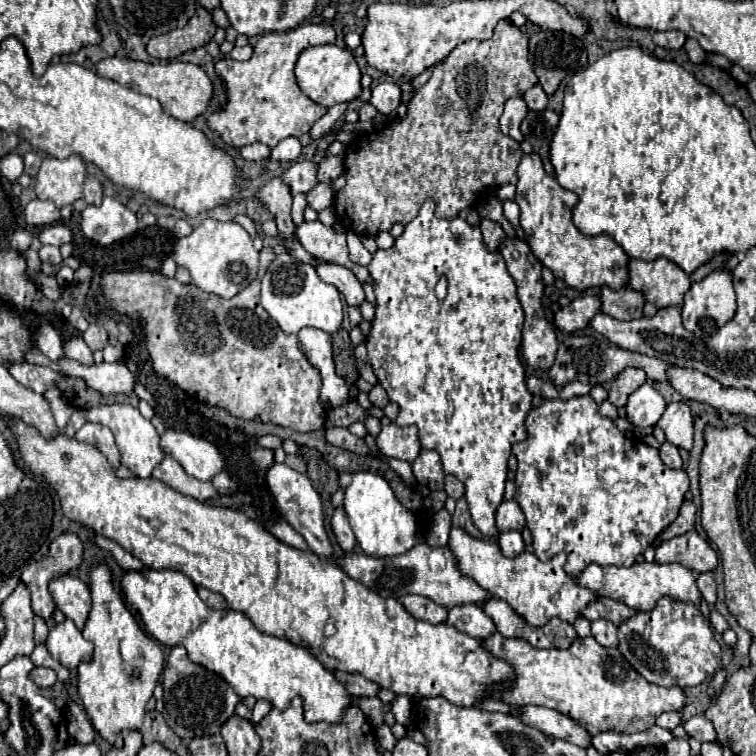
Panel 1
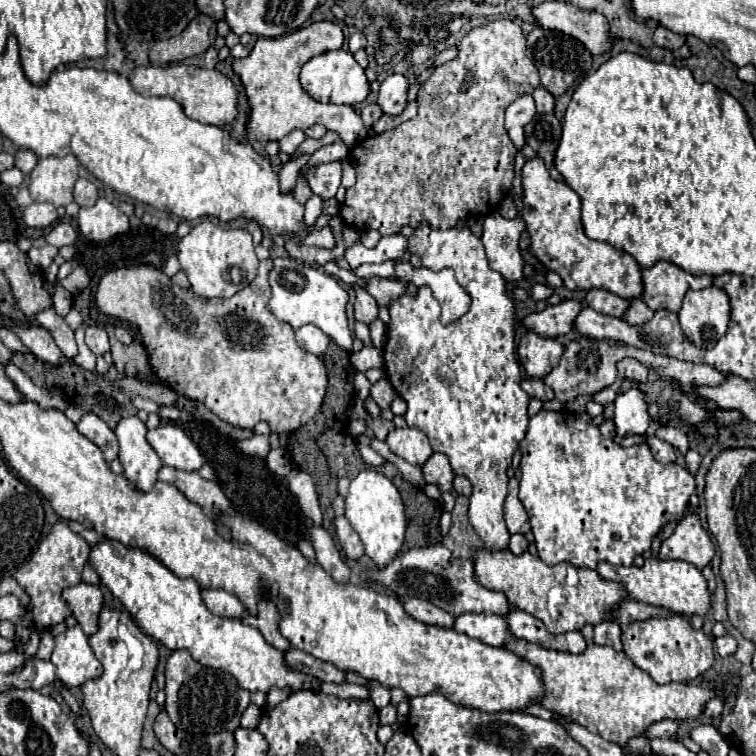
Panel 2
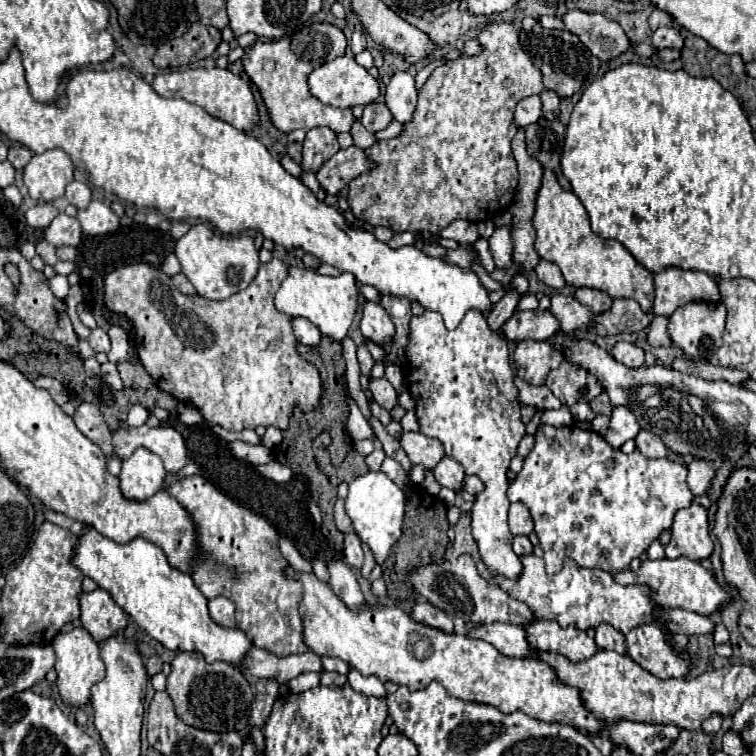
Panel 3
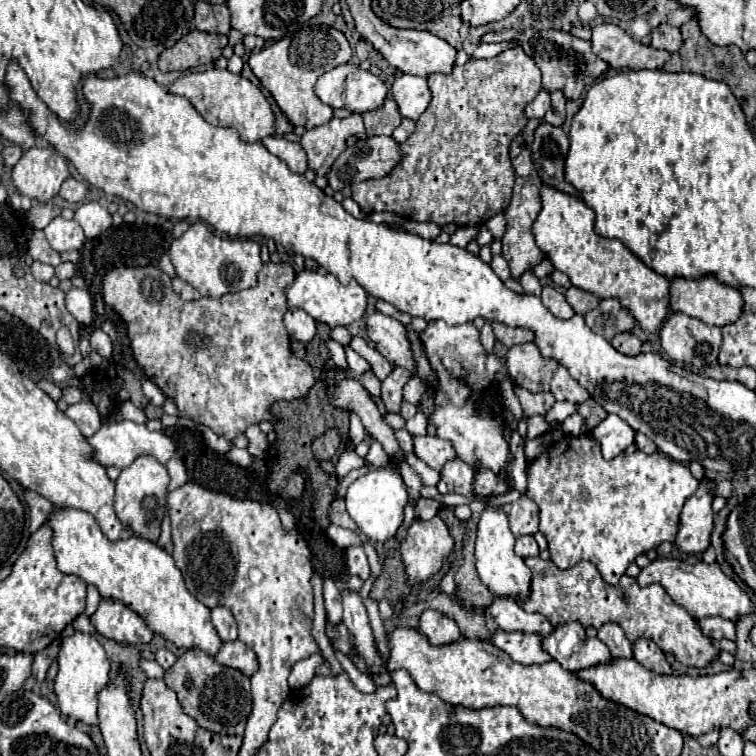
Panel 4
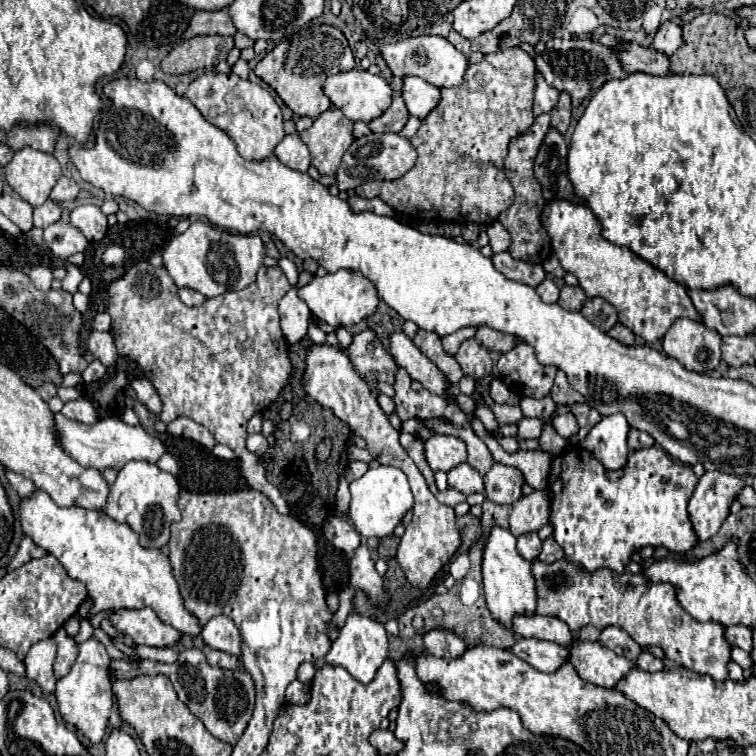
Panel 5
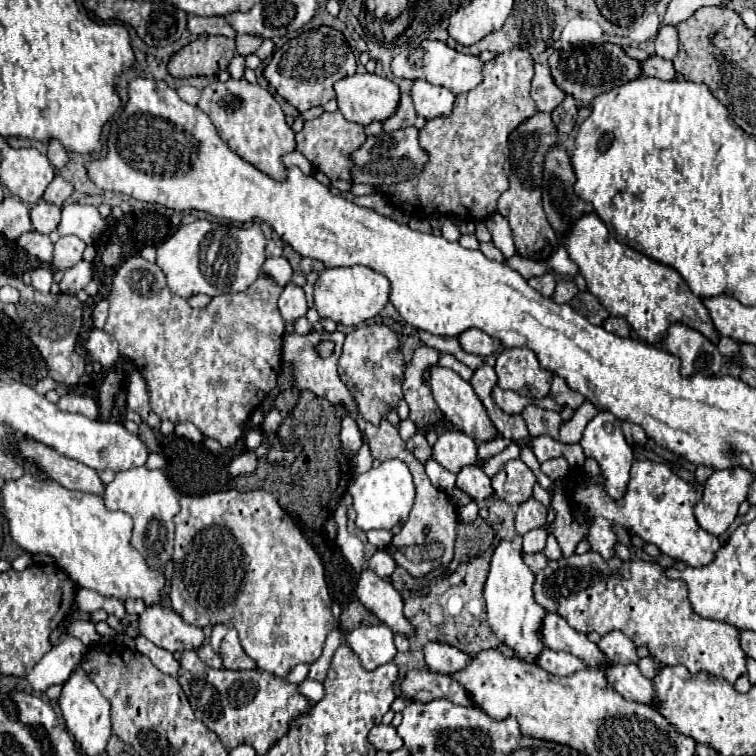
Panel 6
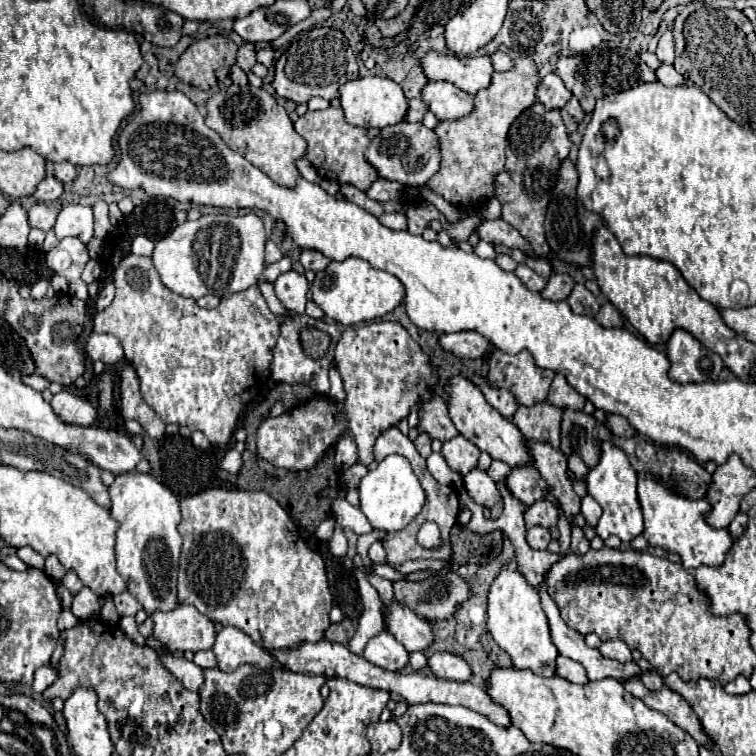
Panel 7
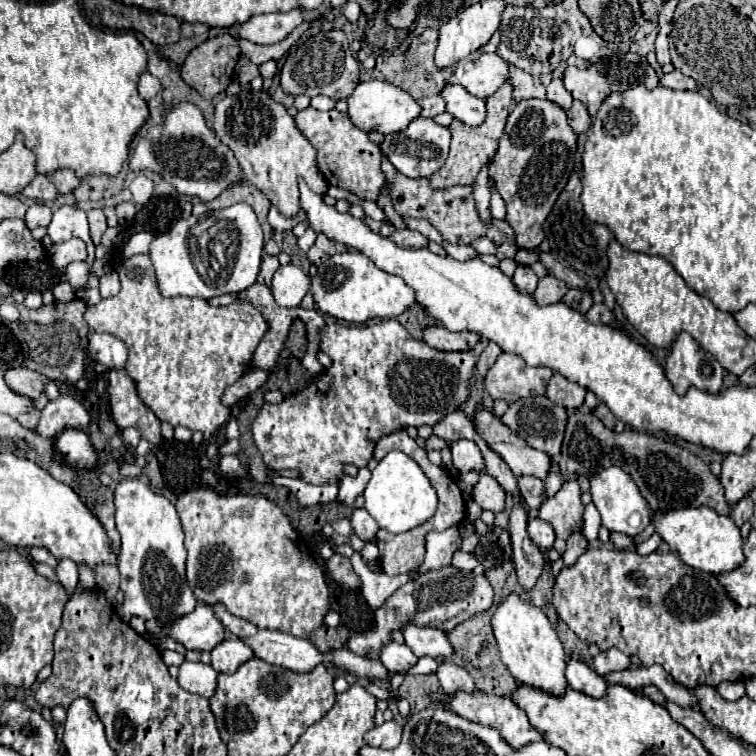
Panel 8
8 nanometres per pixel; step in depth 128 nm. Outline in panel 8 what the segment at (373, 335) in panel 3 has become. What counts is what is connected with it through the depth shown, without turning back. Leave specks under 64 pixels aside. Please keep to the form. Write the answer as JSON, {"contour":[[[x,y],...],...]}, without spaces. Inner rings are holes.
{"contour":[[[478,406],[478,412],[472,420],[486,444],[502,456],[502,460],[510,466],[516,476],[528,474],[540,480],[548,478],[554,458],[550,458],[546,452],[530,448],[520,436],[516,436],[508,426],[504,426],[500,418],[490,414],[484,406]]]}

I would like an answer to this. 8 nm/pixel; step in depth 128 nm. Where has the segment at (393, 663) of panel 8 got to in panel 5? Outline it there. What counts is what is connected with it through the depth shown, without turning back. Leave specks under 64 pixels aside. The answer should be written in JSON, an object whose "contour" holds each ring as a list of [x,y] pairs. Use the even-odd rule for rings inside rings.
{"contour":[[[350,612],[344,628],[340,630],[338,638],[332,642],[330,652],[324,656],[324,660],[328,664],[340,664],[344,666],[356,680],[360,682],[370,682],[376,676],[376,670],[380,668],[380,664],[388,658],[388,634],[384,630],[384,624],[360,616],[356,612]]]}

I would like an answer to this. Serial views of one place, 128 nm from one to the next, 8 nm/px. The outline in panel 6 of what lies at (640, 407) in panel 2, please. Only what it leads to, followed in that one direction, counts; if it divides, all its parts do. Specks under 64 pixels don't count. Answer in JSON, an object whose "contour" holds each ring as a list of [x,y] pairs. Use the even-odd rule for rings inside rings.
{"contour":[[[598,412],[586,426],[584,434],[582,434],[582,448],[584,454],[594,458],[600,464],[600,472],[602,472],[602,488],[604,492],[608,492],[608,496],[612,496],[612,500],[620,500],[620,496],[624,496],[624,488],[628,486],[630,480],[630,466],[632,466],[632,448],[626,444],[622,430],[620,430],[620,422],[616,420],[616,416],[612,416],[610,412]]]}

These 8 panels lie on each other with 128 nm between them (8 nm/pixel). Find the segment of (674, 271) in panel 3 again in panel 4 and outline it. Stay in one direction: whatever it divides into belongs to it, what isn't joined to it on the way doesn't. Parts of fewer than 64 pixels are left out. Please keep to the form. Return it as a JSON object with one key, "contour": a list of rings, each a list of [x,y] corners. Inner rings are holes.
{"contour":[[[706,276],[700,280],[686,280],[686,278],[674,278],[672,280],[672,288],[670,288],[670,304],[672,304],[672,312],[684,312],[692,318],[702,320],[704,324],[710,326],[724,326],[724,324],[732,324],[740,318],[740,312],[744,308],[744,300],[740,296],[738,288],[720,284],[714,276]]]}

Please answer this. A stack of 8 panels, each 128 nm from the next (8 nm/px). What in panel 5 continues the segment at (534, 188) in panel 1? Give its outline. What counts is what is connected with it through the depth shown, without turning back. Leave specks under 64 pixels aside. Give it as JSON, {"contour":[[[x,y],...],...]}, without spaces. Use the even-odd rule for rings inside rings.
{"contour":[[[566,200],[550,202],[544,210],[542,222],[552,236],[552,248],[560,258],[562,268],[578,278],[586,296],[600,296],[608,300],[618,310],[620,322],[634,334],[642,336],[648,344],[660,340],[676,318],[702,320],[688,298],[686,286],[668,278],[662,270],[636,256],[630,248],[608,242],[602,236],[600,222],[588,206]]]}

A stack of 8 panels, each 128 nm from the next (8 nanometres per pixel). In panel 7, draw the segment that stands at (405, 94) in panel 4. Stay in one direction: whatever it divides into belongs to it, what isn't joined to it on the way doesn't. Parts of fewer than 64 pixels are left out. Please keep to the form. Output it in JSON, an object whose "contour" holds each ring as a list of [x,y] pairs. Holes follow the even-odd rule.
{"contour":[[[430,82],[422,90],[422,100],[428,102],[430,112],[440,120],[470,116],[474,108],[474,96],[456,88],[452,82]]]}

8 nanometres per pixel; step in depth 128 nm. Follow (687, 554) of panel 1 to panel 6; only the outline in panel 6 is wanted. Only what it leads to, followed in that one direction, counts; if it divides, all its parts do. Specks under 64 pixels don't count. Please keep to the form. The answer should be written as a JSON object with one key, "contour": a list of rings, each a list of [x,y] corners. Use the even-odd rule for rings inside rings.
{"contour":[[[746,468],[716,470],[704,484],[702,500],[694,506],[698,524],[714,536],[726,532],[738,514],[738,506],[746,500],[752,482],[754,474]]]}

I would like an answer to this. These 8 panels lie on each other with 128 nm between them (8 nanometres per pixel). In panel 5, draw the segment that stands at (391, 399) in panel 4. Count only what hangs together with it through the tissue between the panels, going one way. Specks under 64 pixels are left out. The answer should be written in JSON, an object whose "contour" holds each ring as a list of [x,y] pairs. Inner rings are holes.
{"contour":[[[399,368],[396,374],[394,390],[396,390],[396,398],[394,398],[396,414],[400,416],[402,422],[410,418],[428,420],[428,418],[446,416],[454,426],[464,426],[464,428],[468,426],[468,418],[457,404],[446,404],[440,396],[430,394],[428,390],[414,392],[412,378],[408,376],[408,372],[404,372],[403,368]]]}

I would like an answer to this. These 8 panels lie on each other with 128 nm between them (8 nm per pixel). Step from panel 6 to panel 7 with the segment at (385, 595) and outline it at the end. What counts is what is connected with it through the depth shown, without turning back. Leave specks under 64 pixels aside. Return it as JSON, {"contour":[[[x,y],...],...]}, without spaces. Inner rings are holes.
{"contour":[[[392,600],[388,630],[394,634],[398,642],[406,646],[408,652],[426,650],[434,642],[432,624],[420,616],[416,616],[408,606]]]}

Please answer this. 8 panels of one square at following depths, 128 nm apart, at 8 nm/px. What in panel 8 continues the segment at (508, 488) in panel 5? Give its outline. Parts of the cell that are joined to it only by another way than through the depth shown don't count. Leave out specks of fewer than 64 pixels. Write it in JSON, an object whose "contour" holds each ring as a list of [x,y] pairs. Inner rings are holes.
{"contour":[[[520,476],[518,478],[518,490],[522,492],[526,504],[530,506],[530,510],[538,510],[542,506],[542,502],[546,500],[546,488],[544,482],[540,478],[534,476]]]}

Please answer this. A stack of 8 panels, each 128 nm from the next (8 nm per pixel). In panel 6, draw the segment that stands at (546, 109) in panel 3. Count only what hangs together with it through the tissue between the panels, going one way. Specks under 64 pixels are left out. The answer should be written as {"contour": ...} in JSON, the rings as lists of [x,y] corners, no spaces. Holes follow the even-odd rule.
{"contour":[[[566,96],[566,100],[552,112],[552,120],[560,134],[570,134],[574,130],[576,116],[578,116],[578,106],[572,96]]]}

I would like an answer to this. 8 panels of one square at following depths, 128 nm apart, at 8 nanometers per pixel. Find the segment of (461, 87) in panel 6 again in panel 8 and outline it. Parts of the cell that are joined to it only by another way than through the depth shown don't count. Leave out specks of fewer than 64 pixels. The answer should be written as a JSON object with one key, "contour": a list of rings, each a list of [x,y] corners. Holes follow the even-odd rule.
{"contour":[[[482,54],[478,60],[464,60],[454,74],[476,98],[488,98],[504,82],[510,82],[510,64],[498,54]]]}

